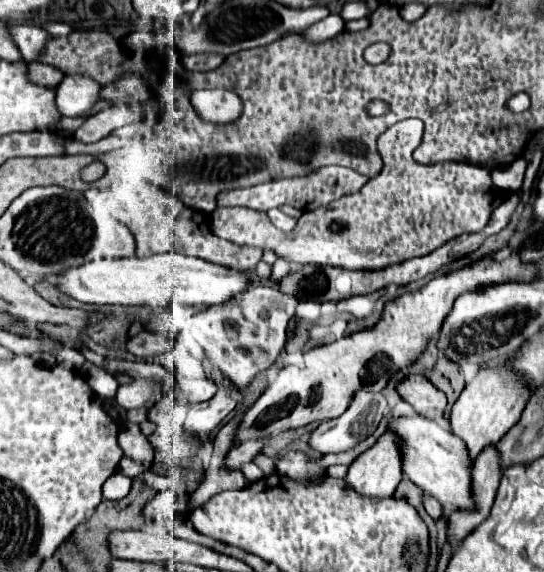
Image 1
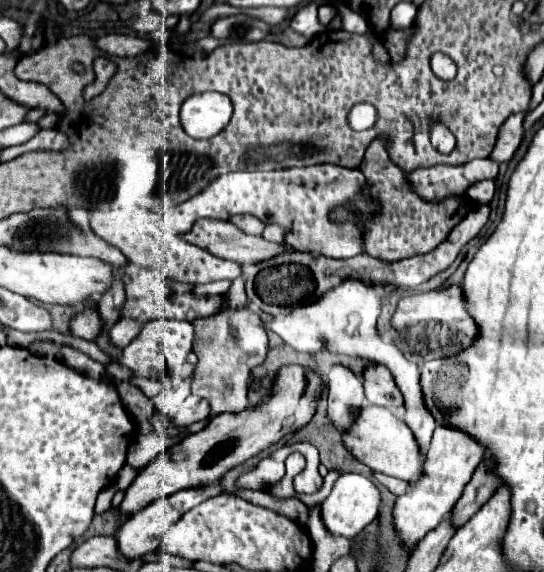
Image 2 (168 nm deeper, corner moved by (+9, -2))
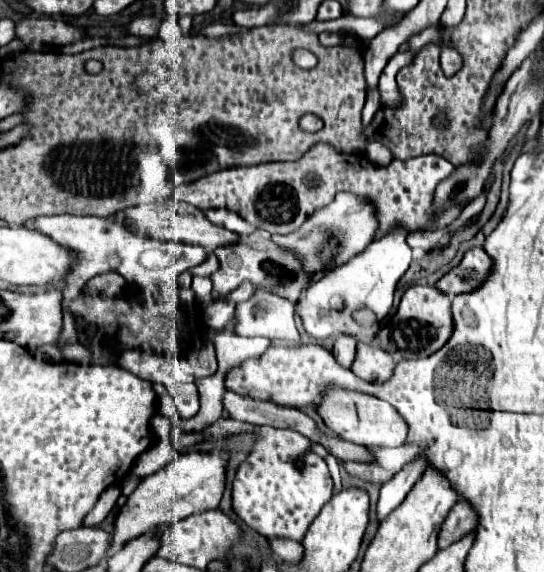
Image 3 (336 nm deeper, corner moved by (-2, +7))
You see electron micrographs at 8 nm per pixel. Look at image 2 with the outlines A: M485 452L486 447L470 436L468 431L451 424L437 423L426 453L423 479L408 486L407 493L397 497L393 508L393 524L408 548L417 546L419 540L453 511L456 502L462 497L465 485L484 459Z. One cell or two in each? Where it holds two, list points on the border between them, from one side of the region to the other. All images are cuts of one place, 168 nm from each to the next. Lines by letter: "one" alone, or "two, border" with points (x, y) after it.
A: one

